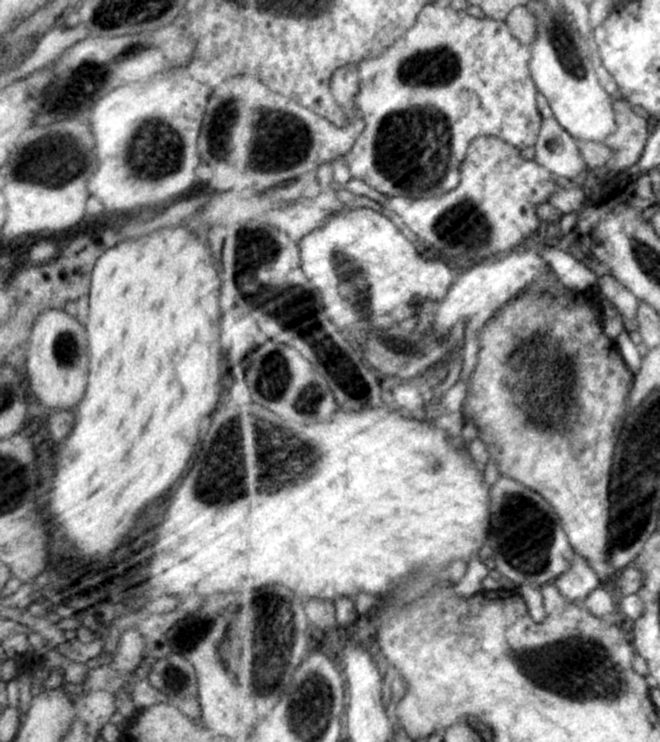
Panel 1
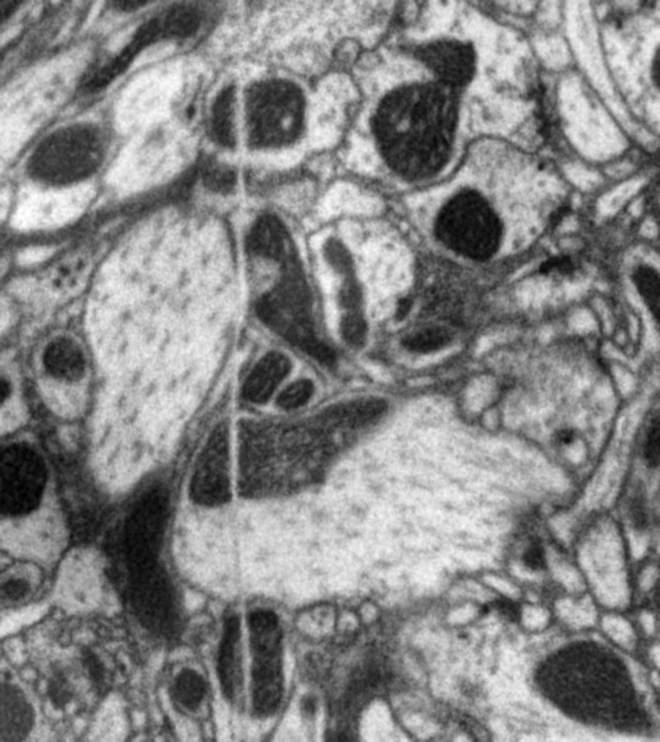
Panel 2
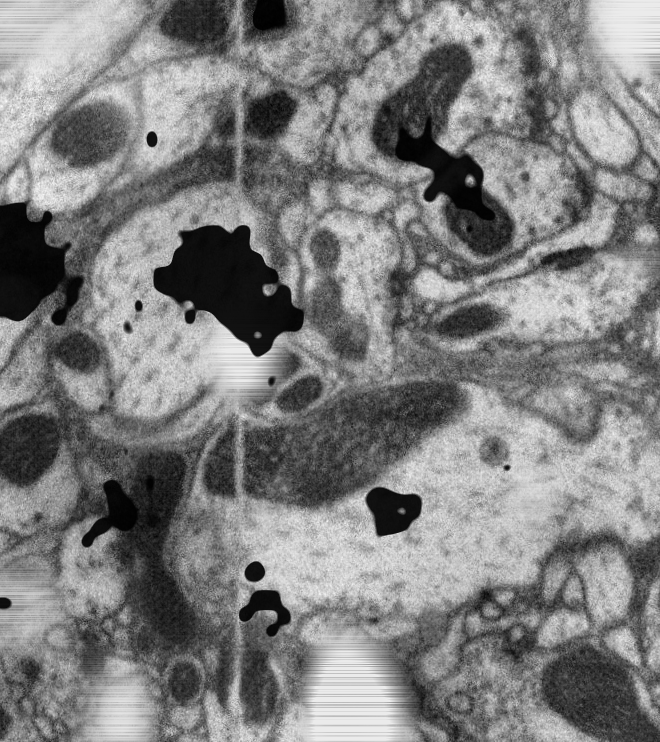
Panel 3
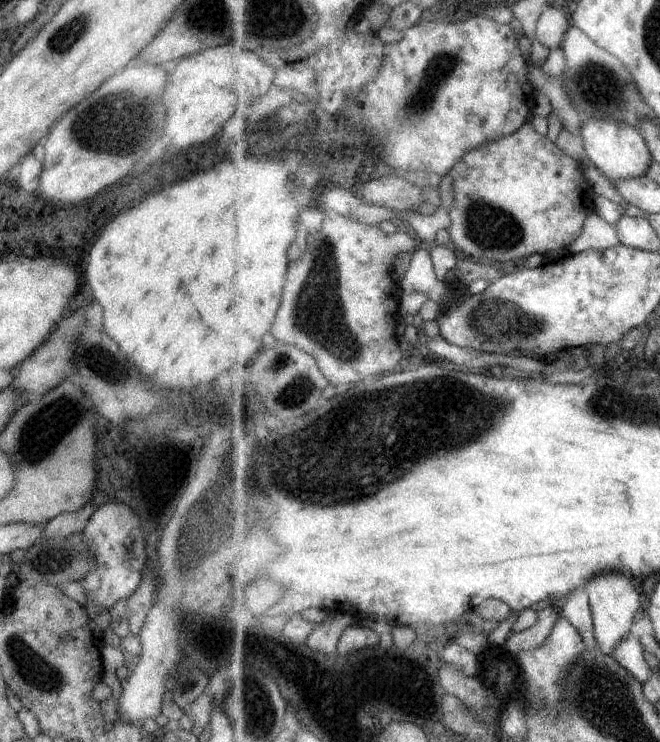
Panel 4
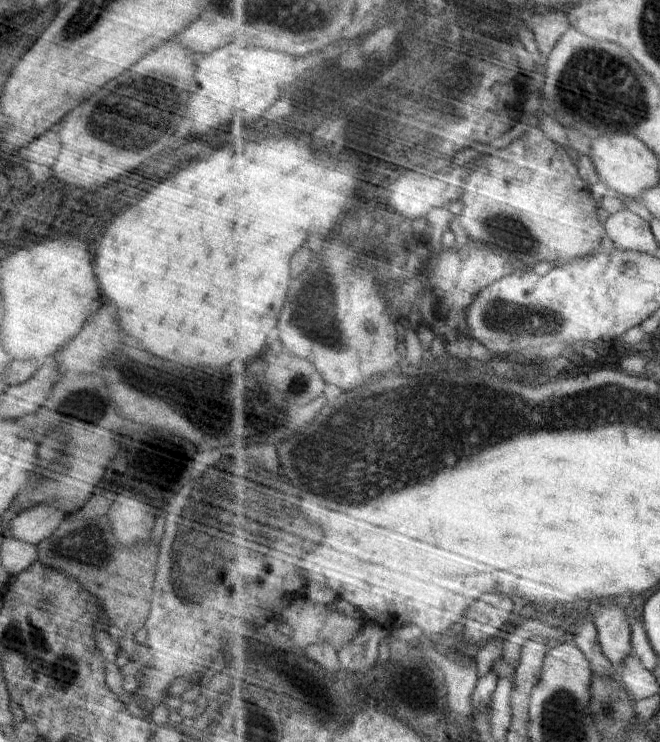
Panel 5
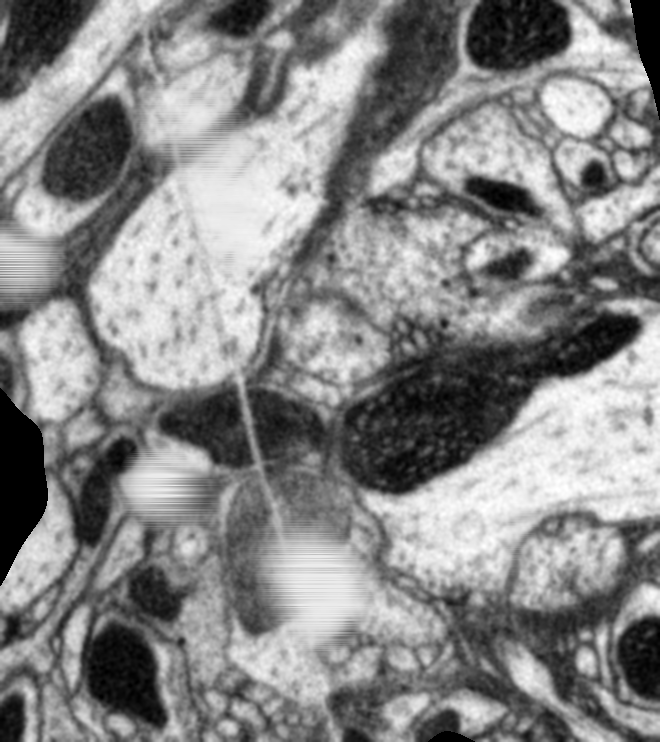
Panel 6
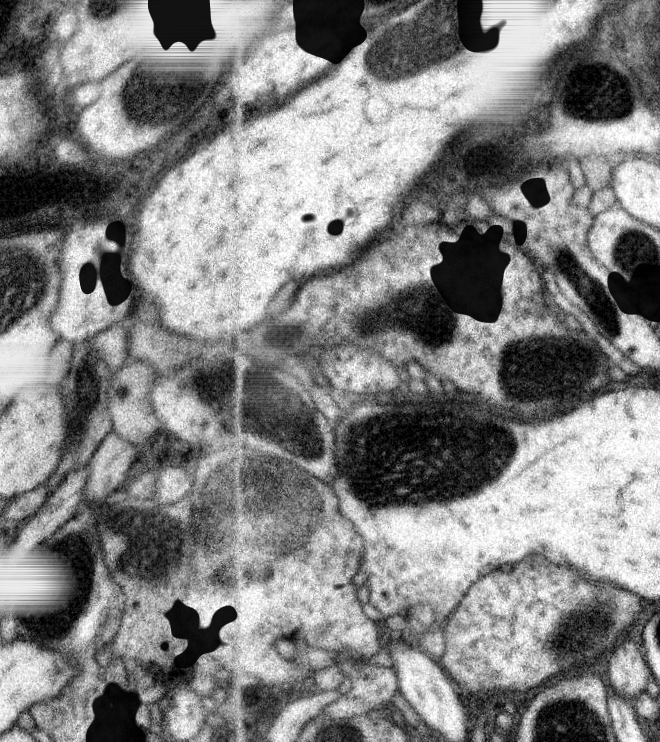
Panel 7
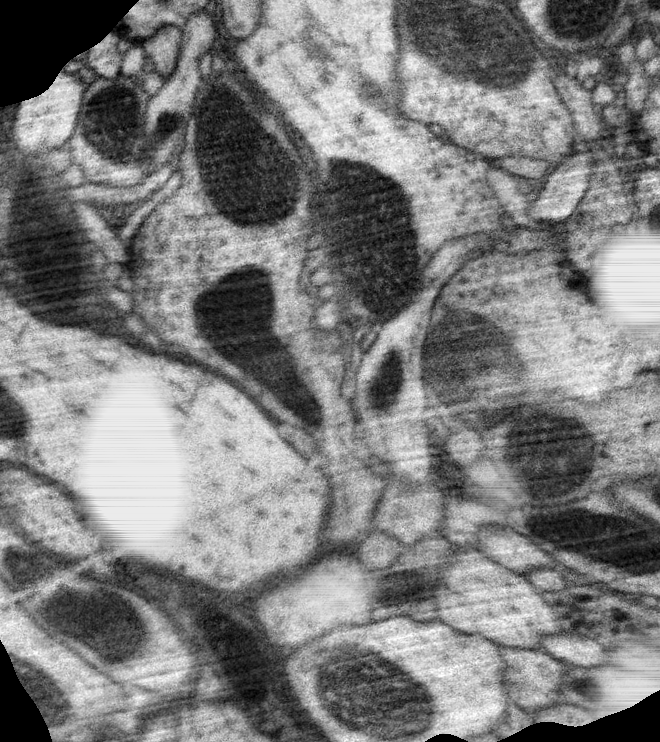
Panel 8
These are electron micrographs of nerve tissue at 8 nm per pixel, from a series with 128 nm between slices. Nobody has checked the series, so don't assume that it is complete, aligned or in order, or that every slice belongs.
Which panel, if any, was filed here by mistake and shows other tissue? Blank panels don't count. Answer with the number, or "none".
none

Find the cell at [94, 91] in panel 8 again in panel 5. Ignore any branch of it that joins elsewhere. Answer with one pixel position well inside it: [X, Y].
[630, 232]

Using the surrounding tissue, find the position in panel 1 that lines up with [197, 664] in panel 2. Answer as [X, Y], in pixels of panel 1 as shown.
[184, 655]

